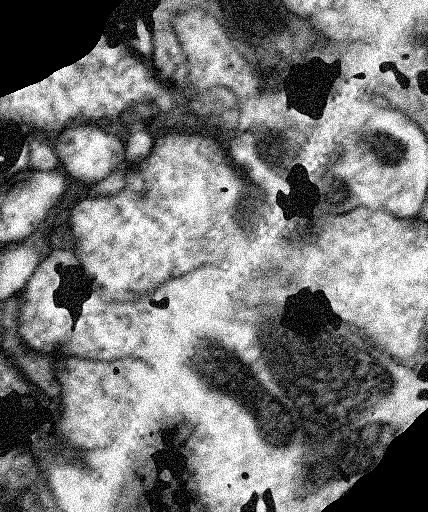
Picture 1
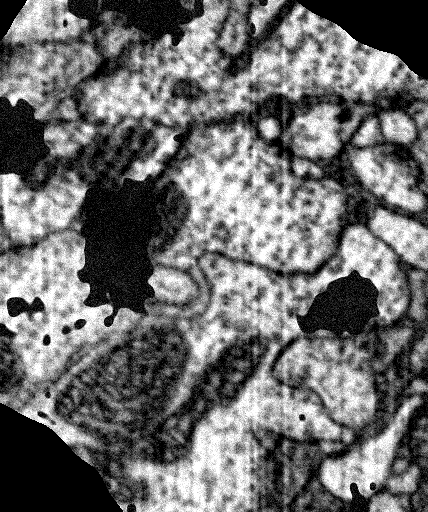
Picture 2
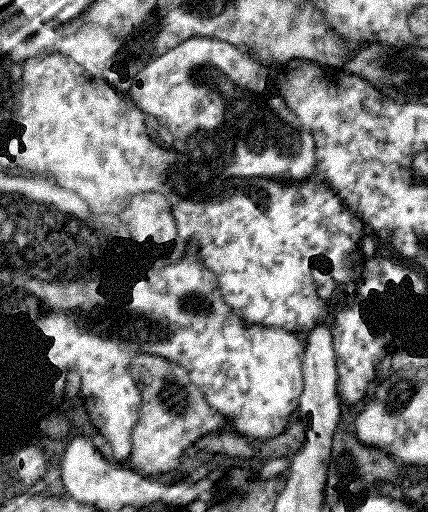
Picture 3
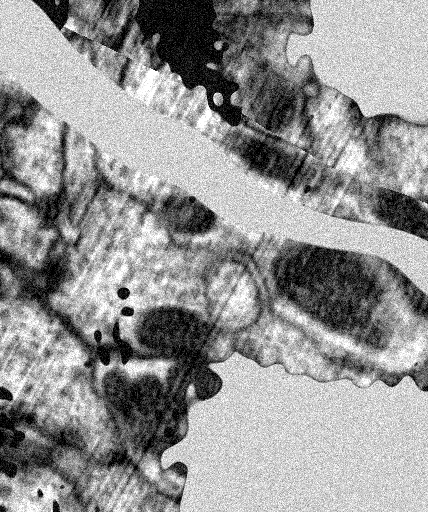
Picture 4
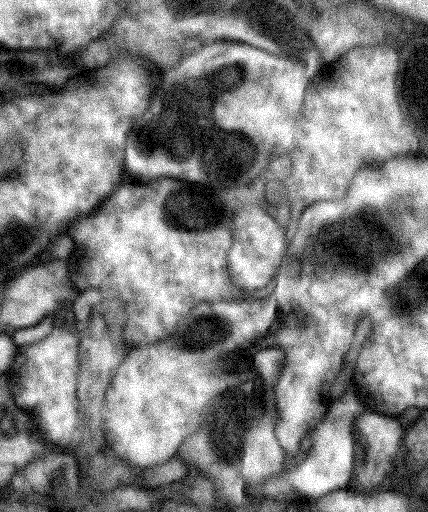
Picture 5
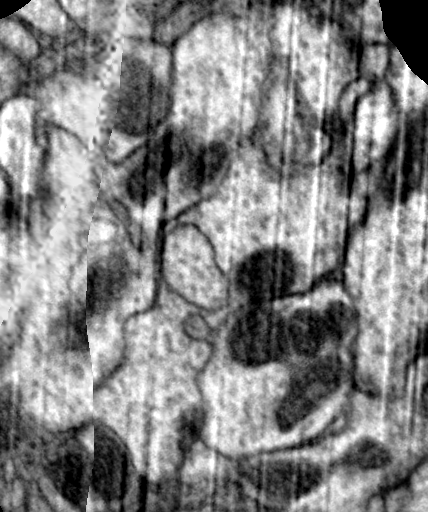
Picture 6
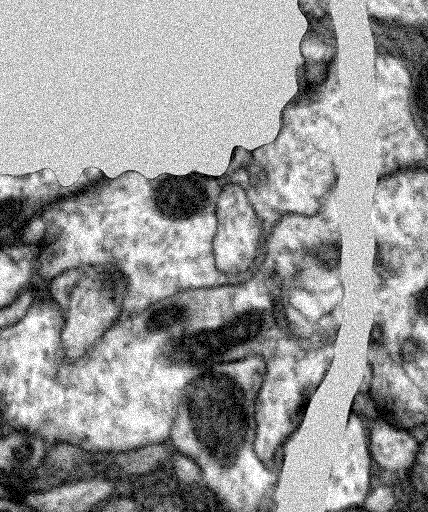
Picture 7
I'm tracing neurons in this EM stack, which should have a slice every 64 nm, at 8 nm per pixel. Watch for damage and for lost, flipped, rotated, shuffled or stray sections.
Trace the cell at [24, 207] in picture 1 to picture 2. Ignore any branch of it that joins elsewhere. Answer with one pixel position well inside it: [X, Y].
[386, 171]

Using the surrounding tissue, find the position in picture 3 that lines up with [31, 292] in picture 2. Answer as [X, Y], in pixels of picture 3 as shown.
[71, 111]

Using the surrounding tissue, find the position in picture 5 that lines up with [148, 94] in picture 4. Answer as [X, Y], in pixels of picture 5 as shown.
[135, 395]

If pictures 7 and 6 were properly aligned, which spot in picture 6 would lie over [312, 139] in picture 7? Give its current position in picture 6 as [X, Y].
[163, 384]

